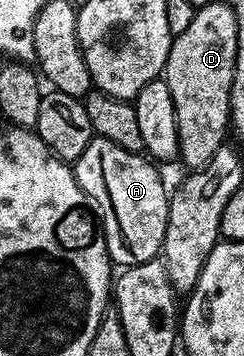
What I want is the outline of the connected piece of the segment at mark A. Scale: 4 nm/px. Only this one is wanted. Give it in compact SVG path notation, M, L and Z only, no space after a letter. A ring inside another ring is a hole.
M93 136L74 168L82 191L90 195L96 206L96 216L104 228L108 258L120 267L157 260L164 248L170 196L156 170L159 168L147 156L126 151L118 147L118 143L98 136Z

